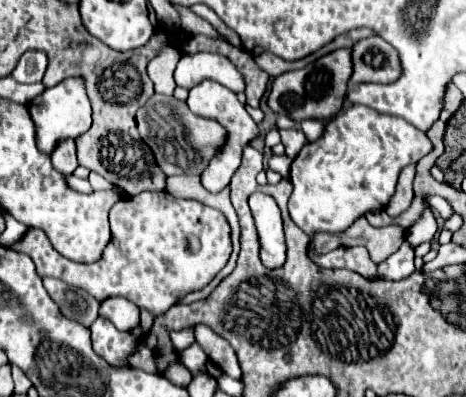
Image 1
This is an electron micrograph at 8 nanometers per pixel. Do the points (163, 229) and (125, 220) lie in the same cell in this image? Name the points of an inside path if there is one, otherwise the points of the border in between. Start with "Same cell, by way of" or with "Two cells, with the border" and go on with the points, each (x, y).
Same cell, by way of (153, 222)

